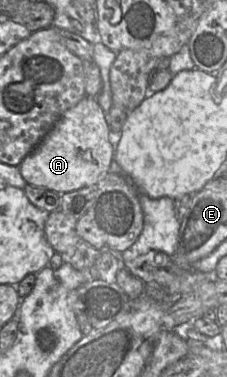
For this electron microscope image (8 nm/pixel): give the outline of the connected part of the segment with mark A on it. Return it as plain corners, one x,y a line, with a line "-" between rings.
84,96
53,125
23,159
19,169
26,183
64,194
98,184
110,171
120,133
112,133
96,98

